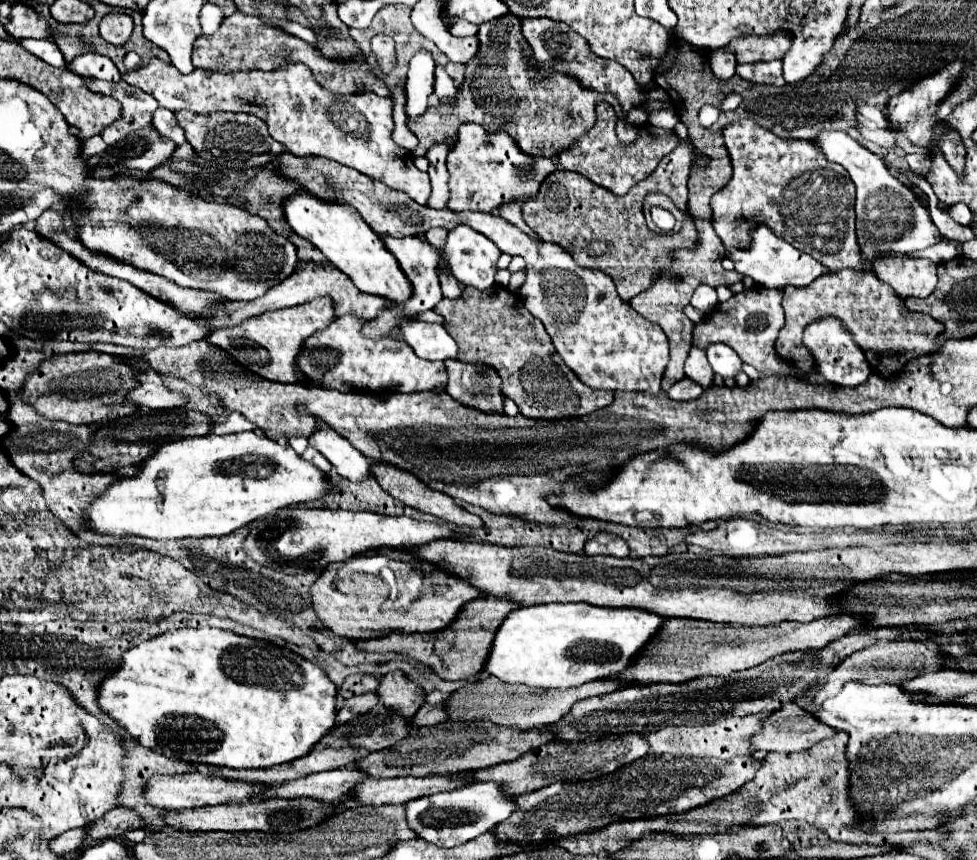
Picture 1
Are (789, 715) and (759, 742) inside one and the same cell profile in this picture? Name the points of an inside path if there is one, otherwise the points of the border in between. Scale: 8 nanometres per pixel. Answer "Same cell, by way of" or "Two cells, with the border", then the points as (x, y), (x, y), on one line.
Same cell, by way of (781, 737)

